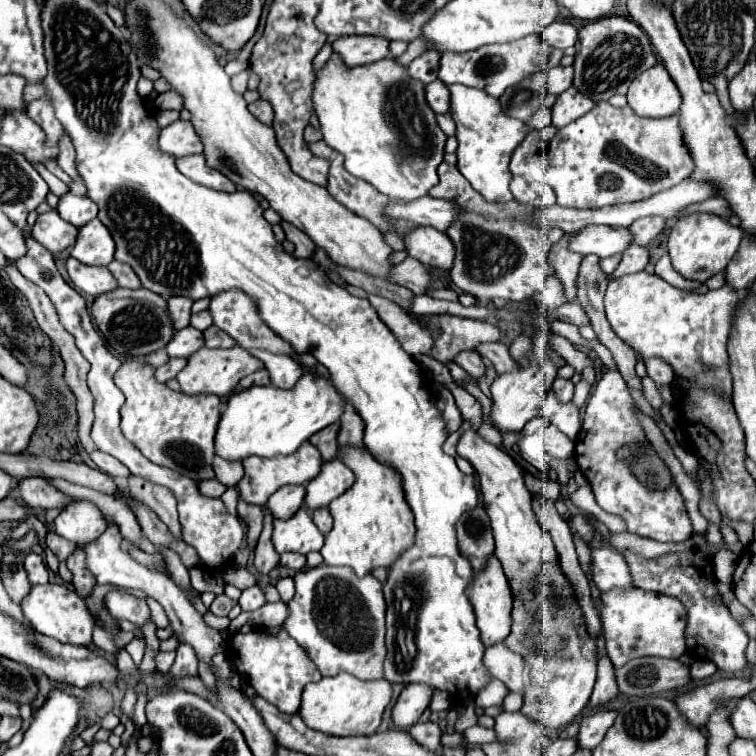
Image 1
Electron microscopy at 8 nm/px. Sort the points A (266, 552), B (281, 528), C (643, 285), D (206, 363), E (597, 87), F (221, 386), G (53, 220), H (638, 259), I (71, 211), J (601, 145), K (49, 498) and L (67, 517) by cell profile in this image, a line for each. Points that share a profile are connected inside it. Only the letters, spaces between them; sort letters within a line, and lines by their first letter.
A
B
C
D F
E
G
H
I
J
K
L

